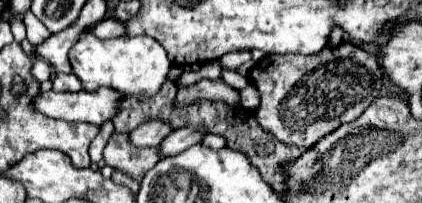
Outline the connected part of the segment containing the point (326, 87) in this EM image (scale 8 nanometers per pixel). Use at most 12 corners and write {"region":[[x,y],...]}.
{"region":[[354,44],[264,56],[248,80],[260,126],[312,148],[378,98]]}

